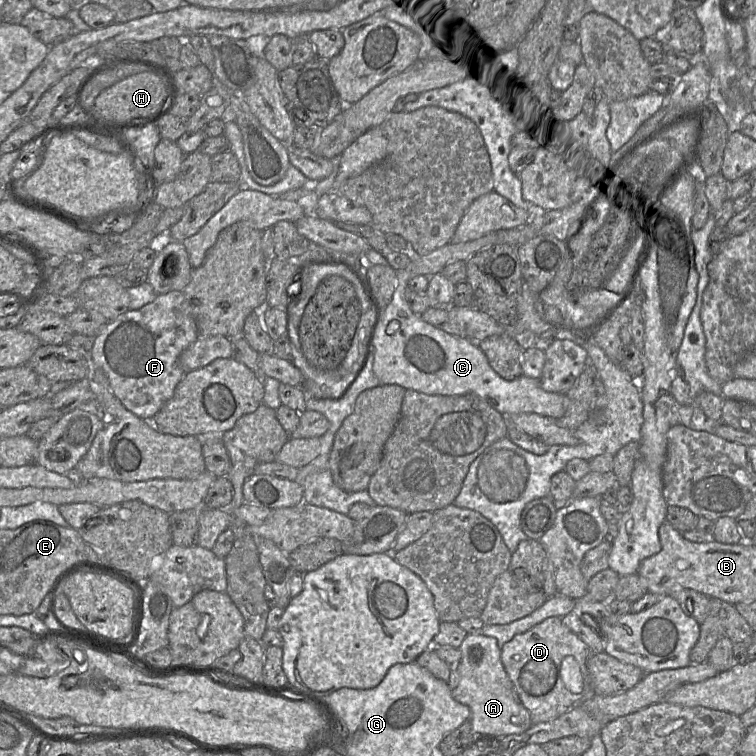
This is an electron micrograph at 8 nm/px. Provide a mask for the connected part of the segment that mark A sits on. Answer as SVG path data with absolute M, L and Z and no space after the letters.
M467 634L460 646L461 661L456 672L451 672L448 685L453 698L471 710L471 725L475 733L475 741L482 737L503 737L521 734L532 726L531 715L521 703L514 686L509 679L501 661L501 648L493 637L484 634Z

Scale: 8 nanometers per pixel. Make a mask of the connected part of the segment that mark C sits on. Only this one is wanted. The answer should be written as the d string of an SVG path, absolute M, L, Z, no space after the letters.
M400 281L391 302L380 311L374 326L373 372L381 384L399 385L427 395L475 395L507 417L518 413L535 413L559 420L567 409L565 394L547 392L538 379L520 376L505 380L491 367L476 343L464 336L452 336L414 314Z

